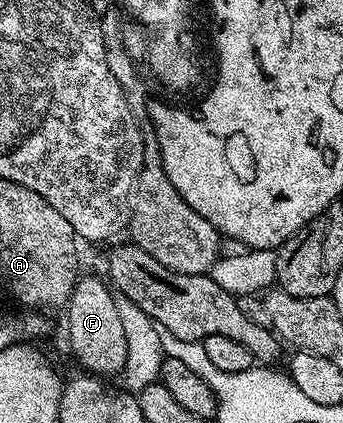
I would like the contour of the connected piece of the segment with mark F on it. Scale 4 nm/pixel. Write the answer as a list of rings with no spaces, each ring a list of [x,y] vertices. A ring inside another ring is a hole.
[[[79,275],[70,300],[66,303],[66,336],[70,339],[70,352],[78,359],[79,369],[99,378],[121,373],[128,358],[128,343],[124,336],[123,323],[117,310],[118,296],[111,285],[98,276]]]

